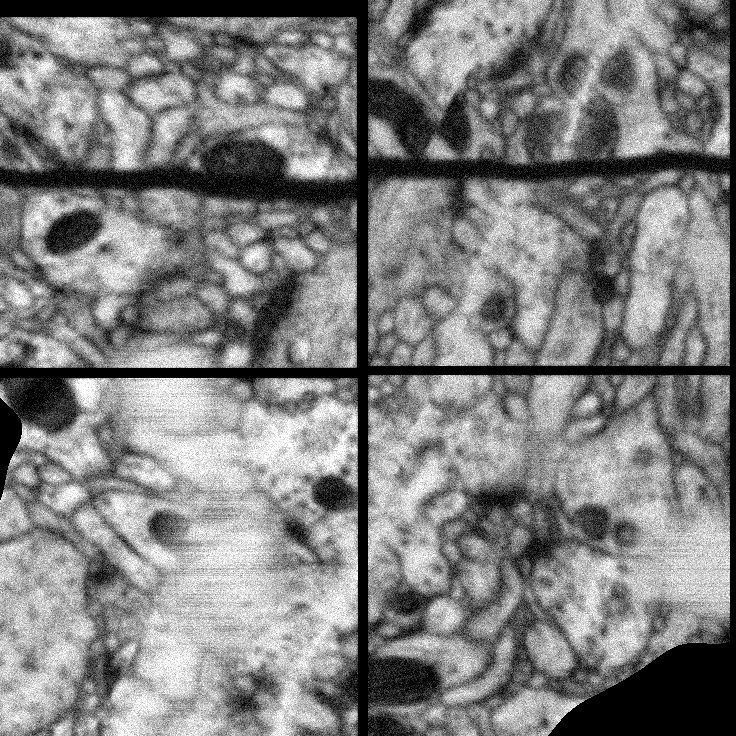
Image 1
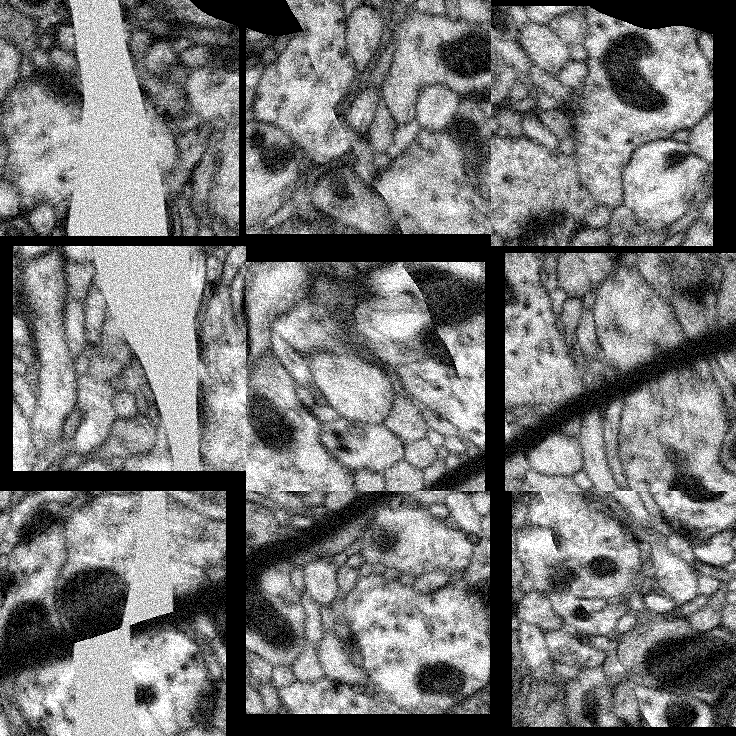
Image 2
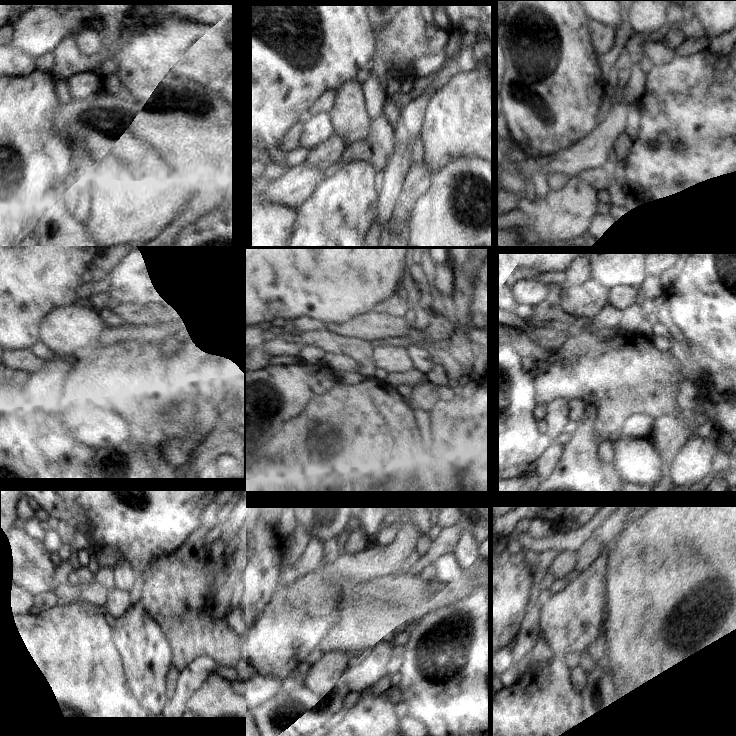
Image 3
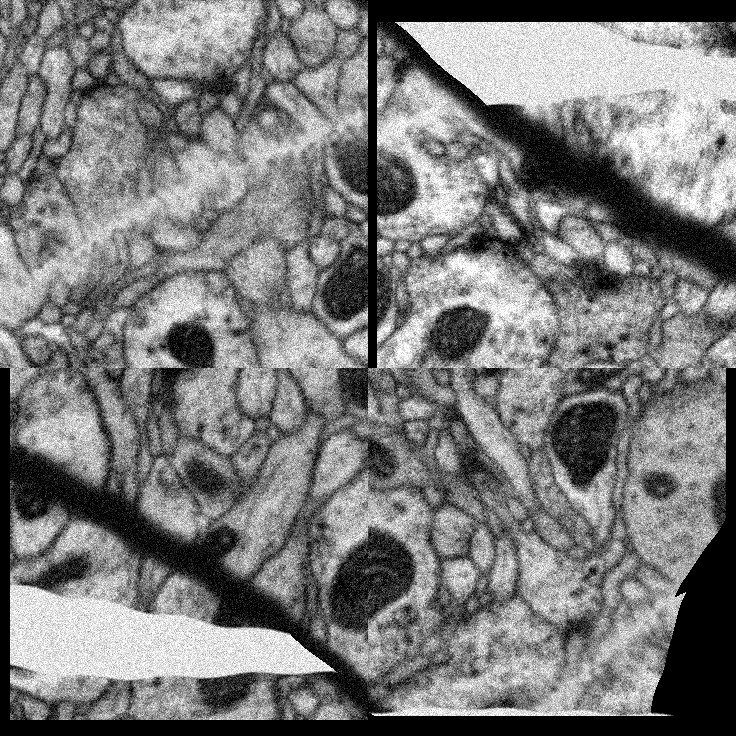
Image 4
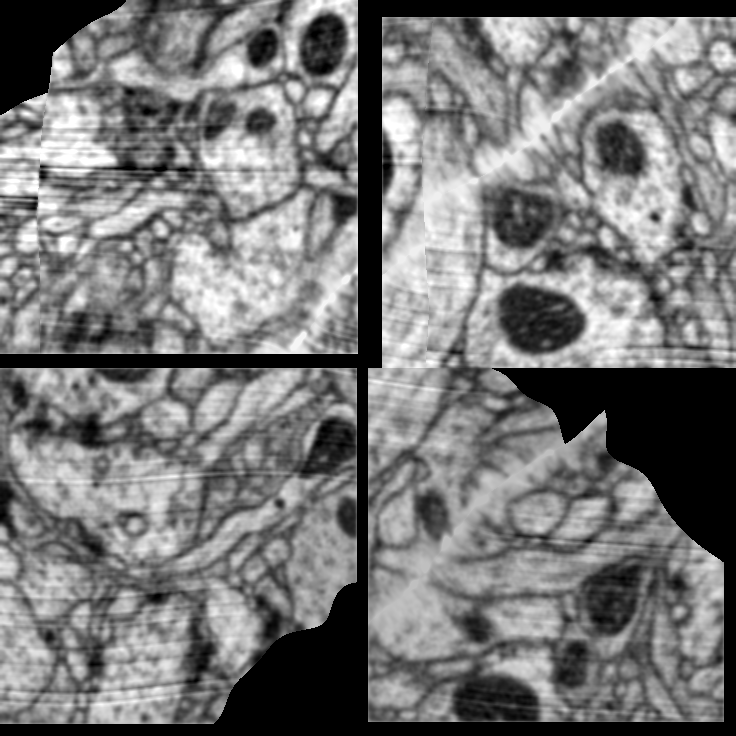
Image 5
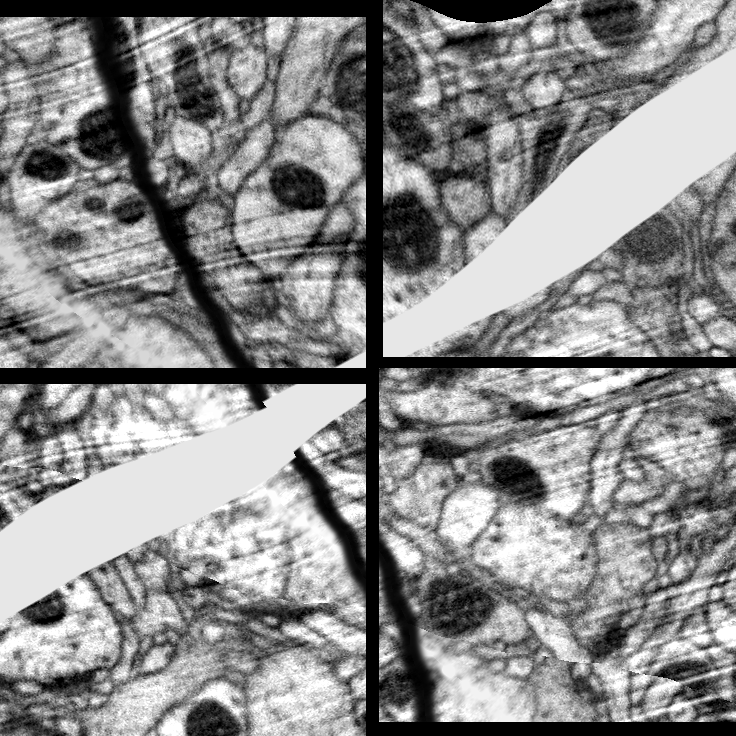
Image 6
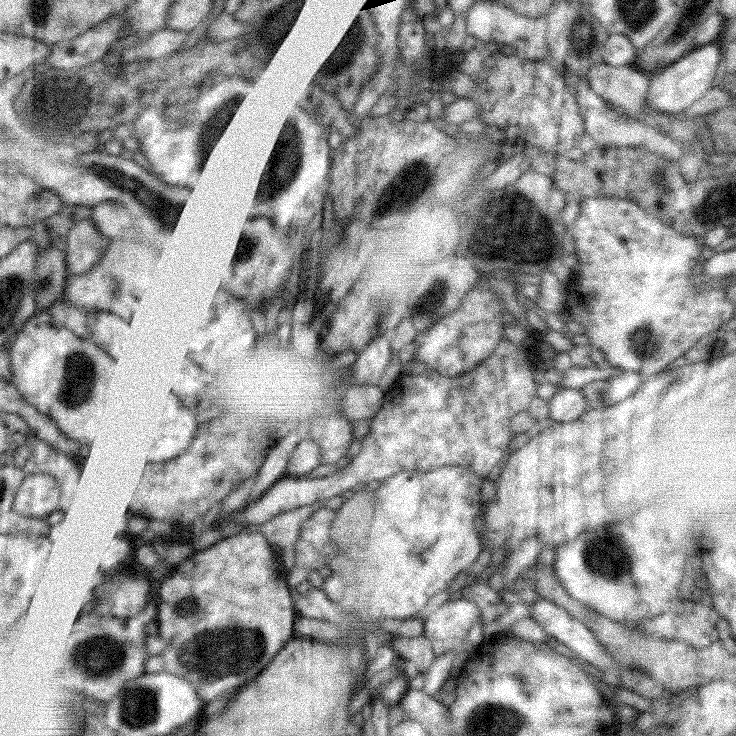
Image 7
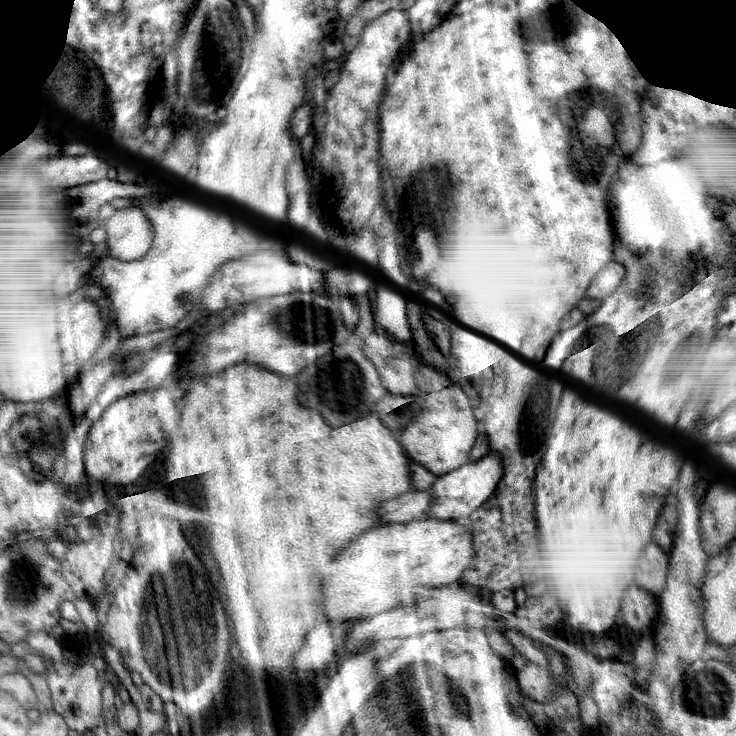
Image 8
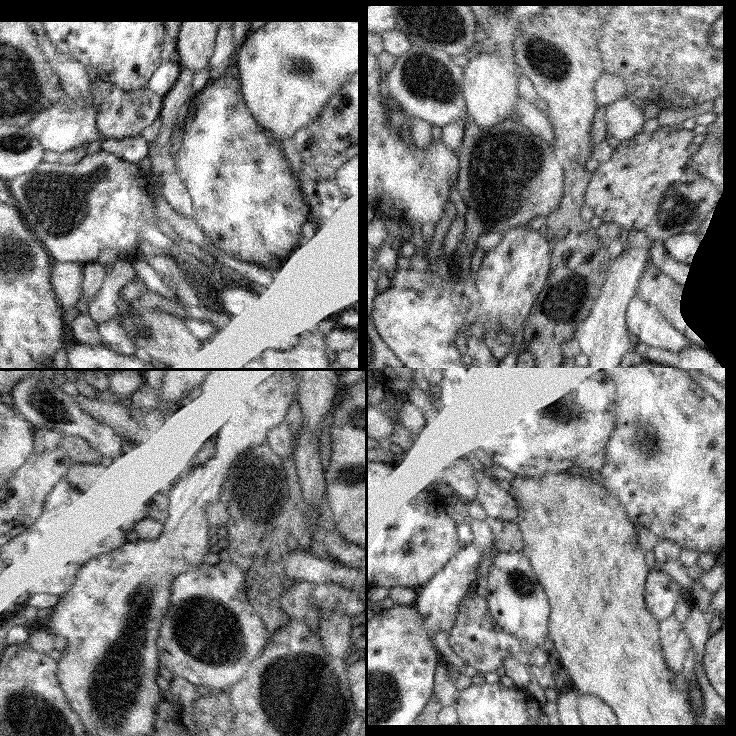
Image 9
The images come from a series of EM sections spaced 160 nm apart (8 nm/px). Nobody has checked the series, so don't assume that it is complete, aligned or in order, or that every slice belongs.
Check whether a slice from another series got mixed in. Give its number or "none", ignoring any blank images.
8

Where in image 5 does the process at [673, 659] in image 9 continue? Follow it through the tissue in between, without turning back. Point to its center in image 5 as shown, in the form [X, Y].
[520, 222]

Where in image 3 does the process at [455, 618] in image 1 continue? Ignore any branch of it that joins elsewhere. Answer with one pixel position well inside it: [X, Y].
[95, 427]

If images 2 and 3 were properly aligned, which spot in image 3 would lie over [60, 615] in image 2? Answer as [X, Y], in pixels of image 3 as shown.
[296, 417]

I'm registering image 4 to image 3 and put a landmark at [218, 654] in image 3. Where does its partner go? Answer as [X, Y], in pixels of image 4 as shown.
[649, 299]

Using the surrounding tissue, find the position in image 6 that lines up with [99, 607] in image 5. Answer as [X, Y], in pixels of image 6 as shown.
[614, 451]

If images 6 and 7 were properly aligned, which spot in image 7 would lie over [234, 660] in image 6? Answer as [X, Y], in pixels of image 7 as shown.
[535, 530]

